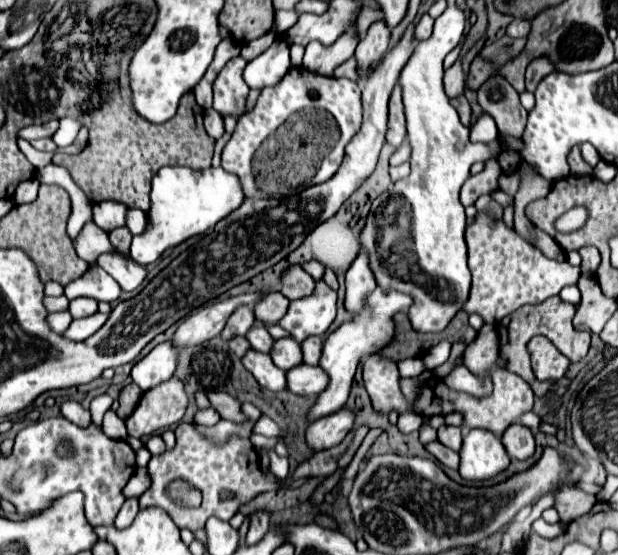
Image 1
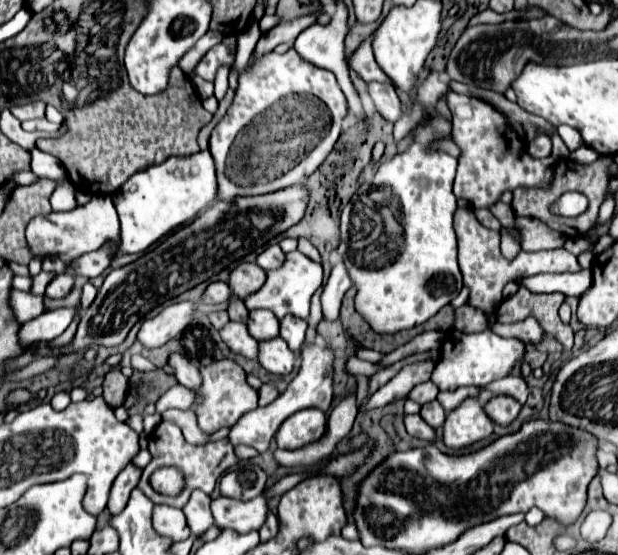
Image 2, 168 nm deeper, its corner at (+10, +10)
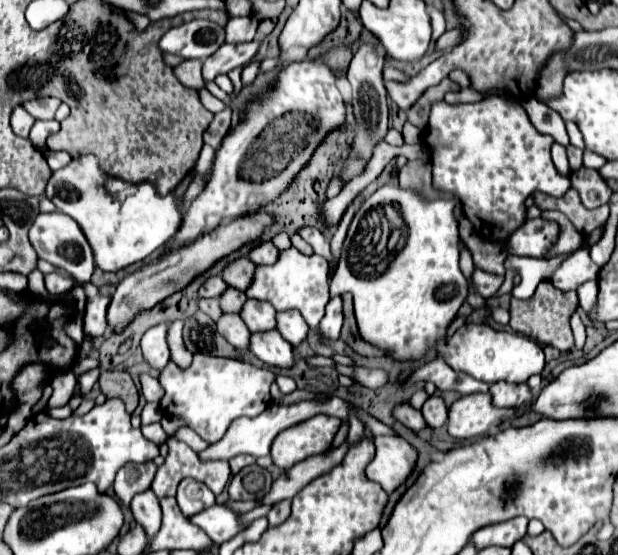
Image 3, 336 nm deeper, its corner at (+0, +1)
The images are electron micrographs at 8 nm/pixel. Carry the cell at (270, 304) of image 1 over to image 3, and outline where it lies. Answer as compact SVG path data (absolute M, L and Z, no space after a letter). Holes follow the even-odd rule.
M240 258L226 266L226 270L222 272L222 278L228 286L246 292L254 280L254 272L256 272L256 264L250 262L248 258Z

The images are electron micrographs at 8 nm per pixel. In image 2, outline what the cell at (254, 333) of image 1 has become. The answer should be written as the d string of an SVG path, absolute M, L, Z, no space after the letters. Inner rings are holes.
M230 297L228 299L228 315L232 321L240 321L240 323L246 323L248 319L248 309L244 305L244 301L238 301L238 297Z

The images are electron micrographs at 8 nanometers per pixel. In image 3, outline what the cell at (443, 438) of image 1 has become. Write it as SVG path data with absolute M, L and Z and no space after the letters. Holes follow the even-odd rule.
M430 396L422 406L422 416L430 428L440 428L448 420L448 408L440 396Z

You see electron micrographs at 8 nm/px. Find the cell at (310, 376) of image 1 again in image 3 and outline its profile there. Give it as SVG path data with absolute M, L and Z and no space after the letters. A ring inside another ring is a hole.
M280 332L274 334L252 334L252 350L256 358L260 358L266 366L276 368L292 368L294 366L294 352L284 338L280 338Z

